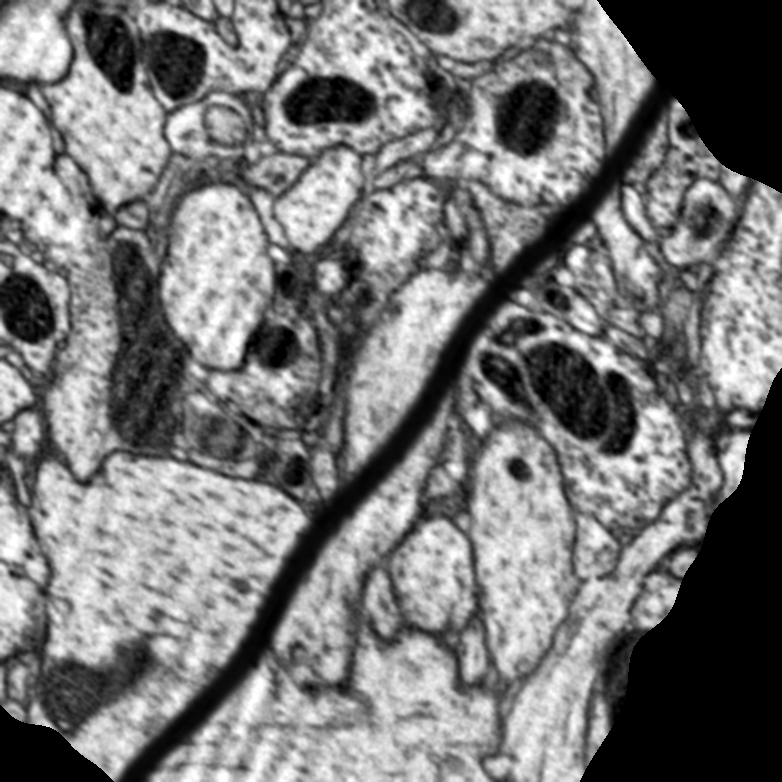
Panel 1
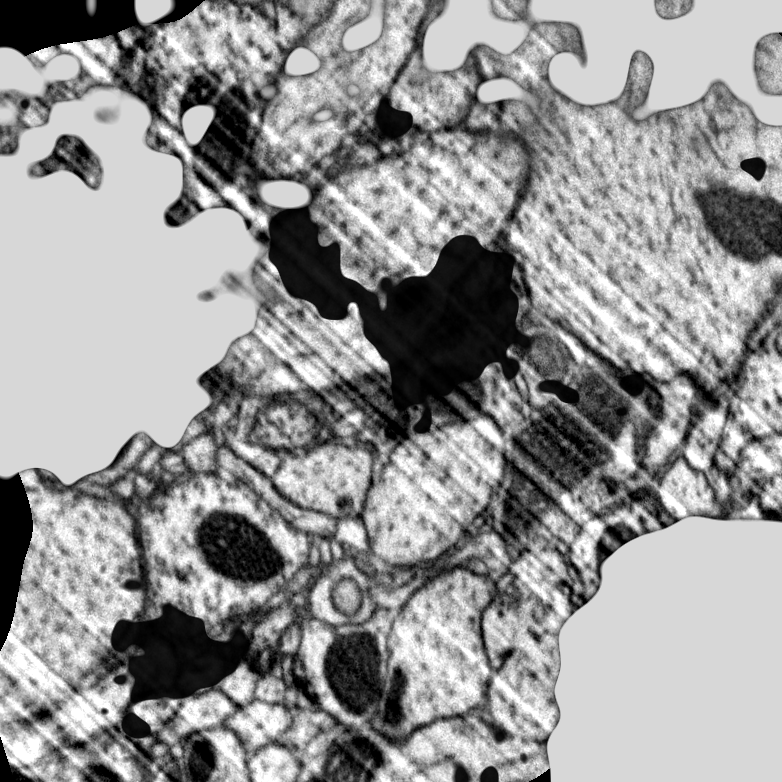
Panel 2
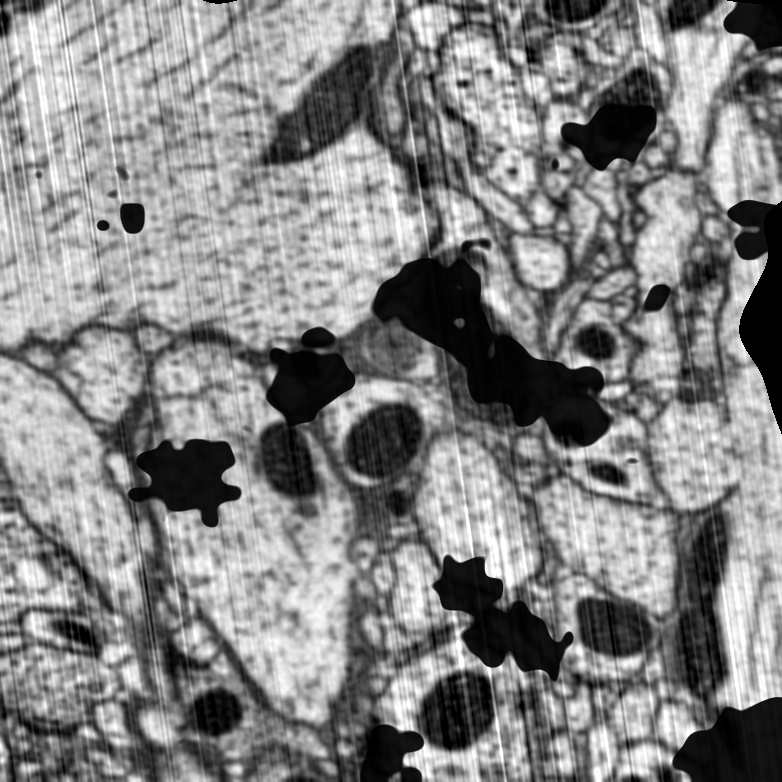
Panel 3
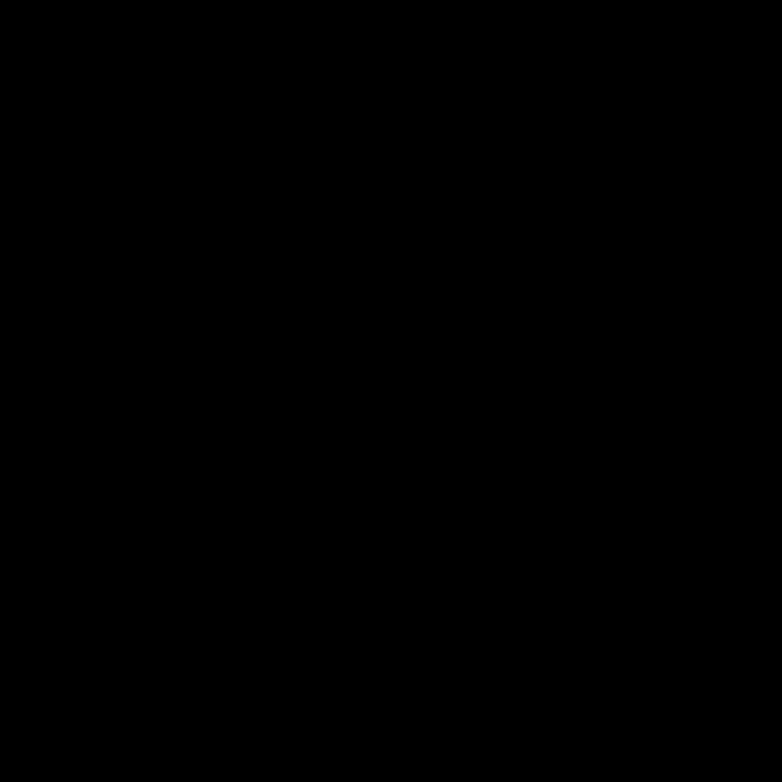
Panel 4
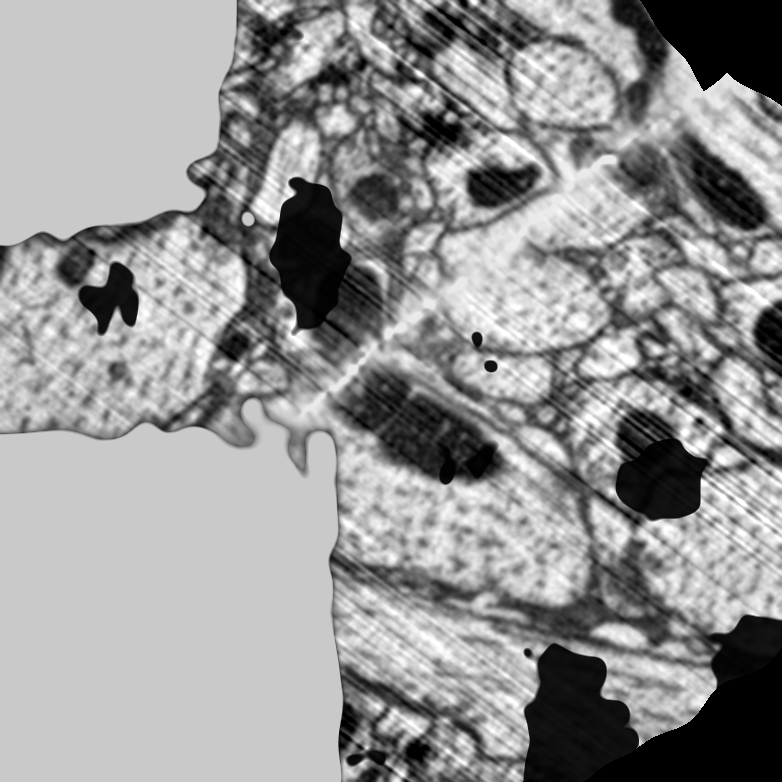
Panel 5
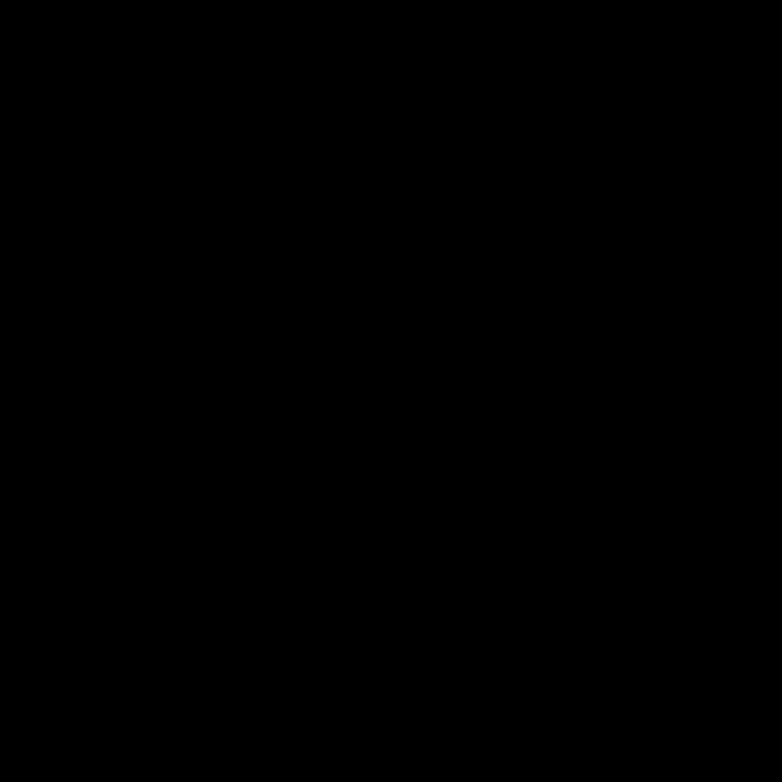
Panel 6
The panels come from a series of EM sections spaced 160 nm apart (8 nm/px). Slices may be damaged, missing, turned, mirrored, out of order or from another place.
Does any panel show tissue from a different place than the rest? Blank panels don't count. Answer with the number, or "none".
none

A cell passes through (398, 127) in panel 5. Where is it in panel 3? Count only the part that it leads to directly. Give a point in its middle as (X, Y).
(585, 215)

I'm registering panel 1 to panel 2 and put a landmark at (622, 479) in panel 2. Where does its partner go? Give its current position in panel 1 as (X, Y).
(68, 379)

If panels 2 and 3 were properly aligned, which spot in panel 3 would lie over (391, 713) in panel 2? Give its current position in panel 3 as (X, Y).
(662, 616)

